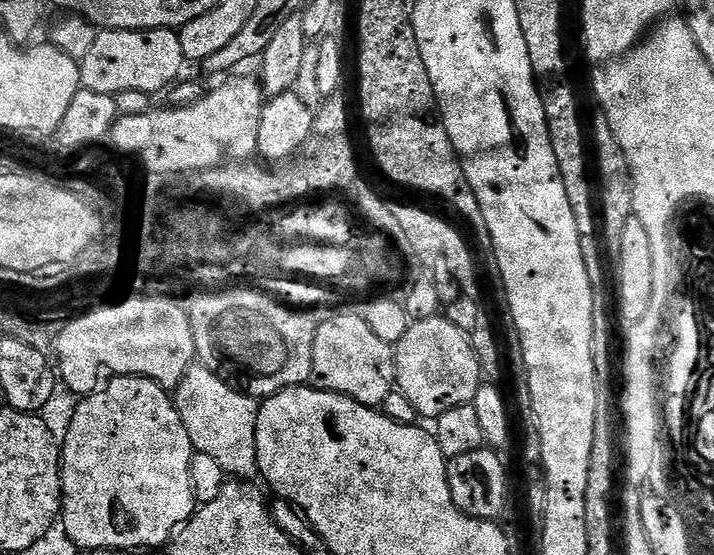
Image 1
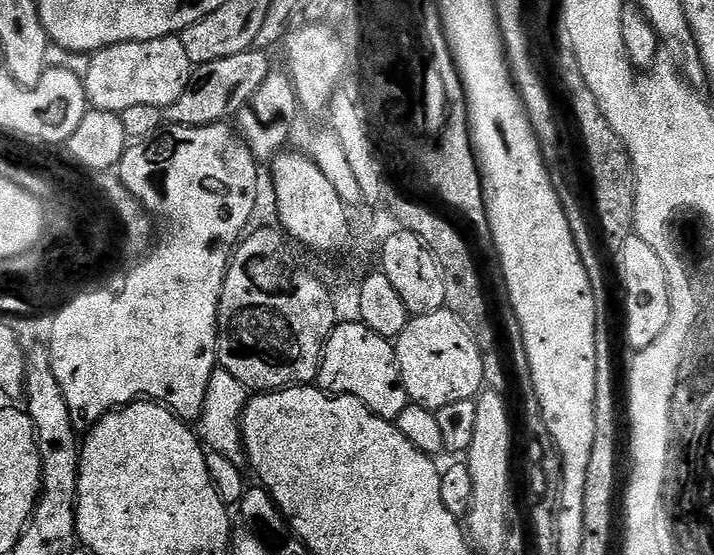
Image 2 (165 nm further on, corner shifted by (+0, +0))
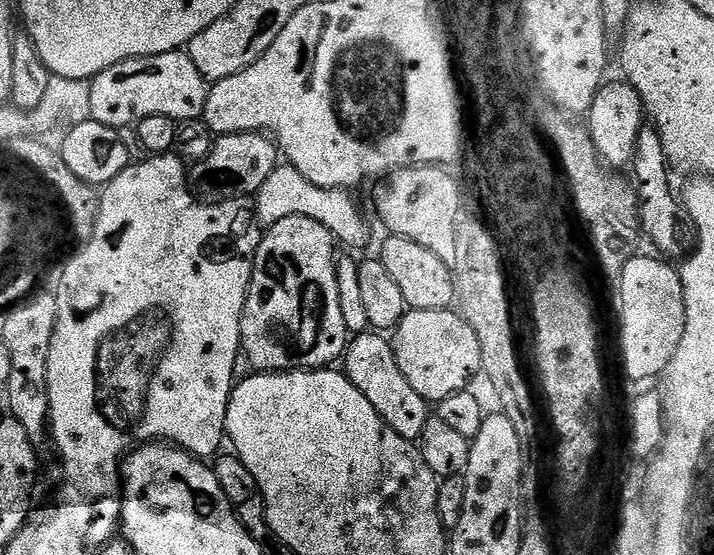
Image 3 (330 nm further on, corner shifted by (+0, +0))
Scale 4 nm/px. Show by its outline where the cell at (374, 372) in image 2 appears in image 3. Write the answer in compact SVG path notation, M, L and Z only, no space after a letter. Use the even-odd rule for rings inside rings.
M367 330L360 335L353 335L348 341L348 347L342 357L342 371L348 377L348 381L355 386L378 410L378 414L402 438L413 442L419 441L426 422L430 419L430 404L406 382L402 370L398 370L398 362L394 358L394 350L391 343L381 333L375 330Z

